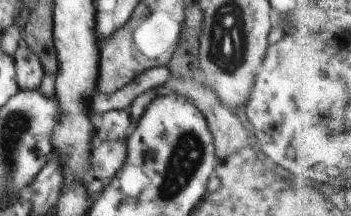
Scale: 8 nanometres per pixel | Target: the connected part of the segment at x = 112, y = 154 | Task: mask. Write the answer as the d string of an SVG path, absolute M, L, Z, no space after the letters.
M98 141L91 155L91 169L95 179L112 179L127 158L127 141Z

